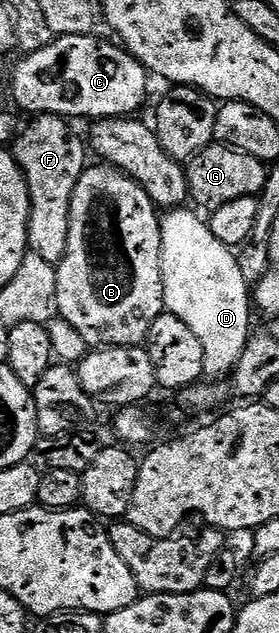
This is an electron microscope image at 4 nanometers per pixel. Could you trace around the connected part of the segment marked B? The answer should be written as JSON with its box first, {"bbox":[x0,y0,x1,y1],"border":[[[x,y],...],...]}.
{"bbox":[57,164,165,347],"border":[[[92,164],[84,169],[73,191],[67,253],[57,266],[58,316],[70,323],[89,347],[138,346],[151,330],[151,324],[165,311],[160,255],[161,213],[149,195],[115,166]]]}

